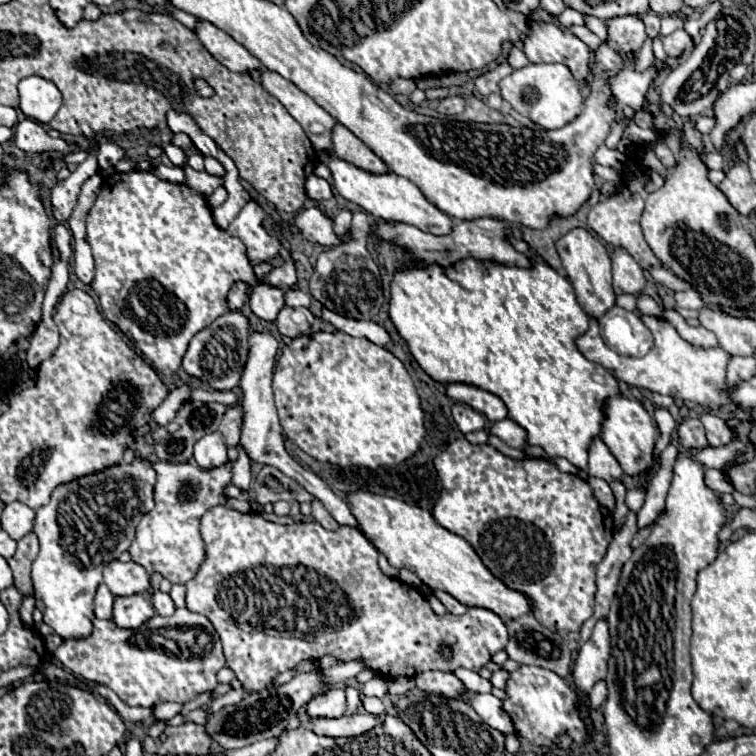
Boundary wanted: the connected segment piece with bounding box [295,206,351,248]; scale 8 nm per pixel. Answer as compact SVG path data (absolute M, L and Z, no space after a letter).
M317 206L305 208L295 216L295 226L309 242L317 242L321 246L339 246L351 240L351 232L337 236L333 230L333 220L325 216Z

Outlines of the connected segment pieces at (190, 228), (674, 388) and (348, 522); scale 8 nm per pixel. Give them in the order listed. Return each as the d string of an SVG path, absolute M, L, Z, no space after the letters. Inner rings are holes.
M131 170L131 172L113 172L109 176L103 178L103 186L101 192L93 204L93 208L87 214L87 242L93 250L93 258L95 258L95 280L91 284L91 288L97 292L99 296L99 304L103 308L103 314L107 320L111 320L113 324L119 326L119 330L153 362L153 366L165 374L173 374L179 366L181 366L181 358L189 346L189 340L203 328L207 328L215 318L219 318L221 314L227 312L225 306L225 296L229 292L229 288L233 286L233 282L243 280L247 284L255 282L255 274L251 264L247 262L245 256L245 244L231 236L227 230L219 228L213 220L211 208L207 204L207 200L197 194L193 188L189 188L187 184L173 184L167 180L161 180L159 176L155 176L153 172L139 172L139 170Z
M641 316L641 320L645 322L645 326L653 332L655 344L649 350L649 354L645 354L643 358L631 358L631 356L621 356L615 350L611 350L603 338L601 338L601 328L595 320L591 320L589 330L585 332L585 336L577 338L577 348L581 350L581 354L587 360L593 360L597 364L601 364L607 370L613 370L613 374L637 388L647 388L651 392L657 394L667 394L671 398L681 398L681 400L689 400L695 402L711 412L717 412L719 408L729 404L729 394L727 394L727 384L725 384L725 374L727 374L727 364L729 364L729 354L721 348L695 348L691 344L687 344L685 340L681 340L681 336L677 334L677 330L661 320L661 318L653 318L653 316Z
M251 332L249 334L249 356L245 362L245 370L241 376L241 388L243 388L243 408L245 408L245 416L243 416L243 430L241 430L241 444L245 446L247 454L251 460L261 462L261 464L269 464L279 468L283 474L295 478L309 494L313 494L317 500L323 502L323 506L331 512L331 516L341 524L341 526L351 526L351 528L359 528L357 518L351 514L349 506L331 492L331 488L319 478L315 476L311 470L305 470L303 466L299 466L285 450L285 440L281 434L281 424L277 418L277 410L273 404L273 390L271 390L271 378L273 378L273 368L275 368L275 358L277 358L277 350L279 350L279 342L271 336L271 334L261 334L261 332Z

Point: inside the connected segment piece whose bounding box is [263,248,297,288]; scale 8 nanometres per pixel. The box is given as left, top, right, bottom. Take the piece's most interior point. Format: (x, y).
(282, 277)

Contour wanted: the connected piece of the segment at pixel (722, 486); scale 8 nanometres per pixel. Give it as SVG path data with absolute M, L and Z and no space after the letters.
M707 472L707 484L713 488L713 490L717 490L717 492L733 492L733 484L729 482L729 478L727 478L727 474L723 474L723 472Z

